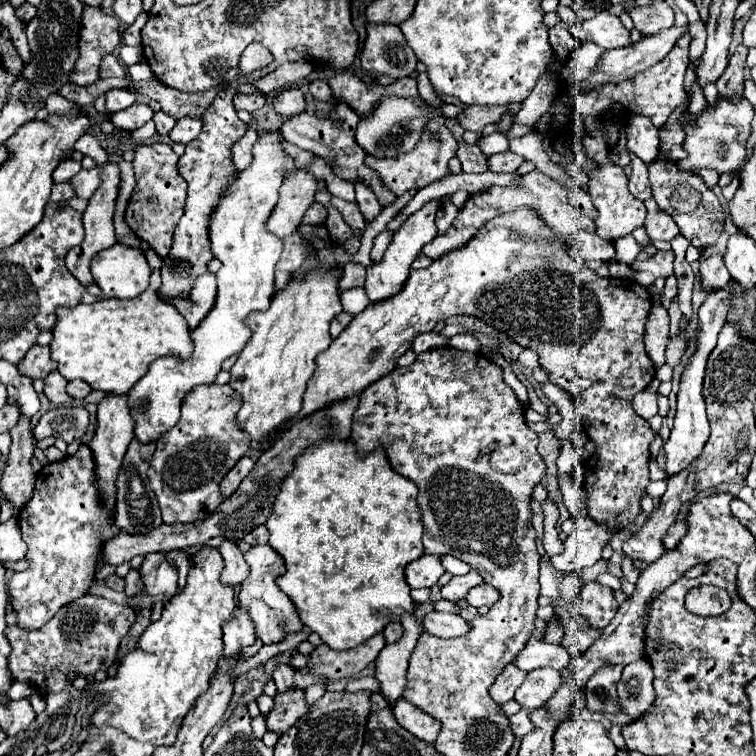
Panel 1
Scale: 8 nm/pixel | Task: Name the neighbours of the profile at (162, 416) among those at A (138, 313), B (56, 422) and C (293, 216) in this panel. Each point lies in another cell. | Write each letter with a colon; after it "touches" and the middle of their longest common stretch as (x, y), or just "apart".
A: touches (162, 358)
B: apart
C: touches (271, 214)

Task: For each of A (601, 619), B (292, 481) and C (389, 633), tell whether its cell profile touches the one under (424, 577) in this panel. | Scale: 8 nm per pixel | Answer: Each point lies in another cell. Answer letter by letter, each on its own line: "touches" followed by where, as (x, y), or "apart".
A: apart
B: touches (405, 568)
C: apart

